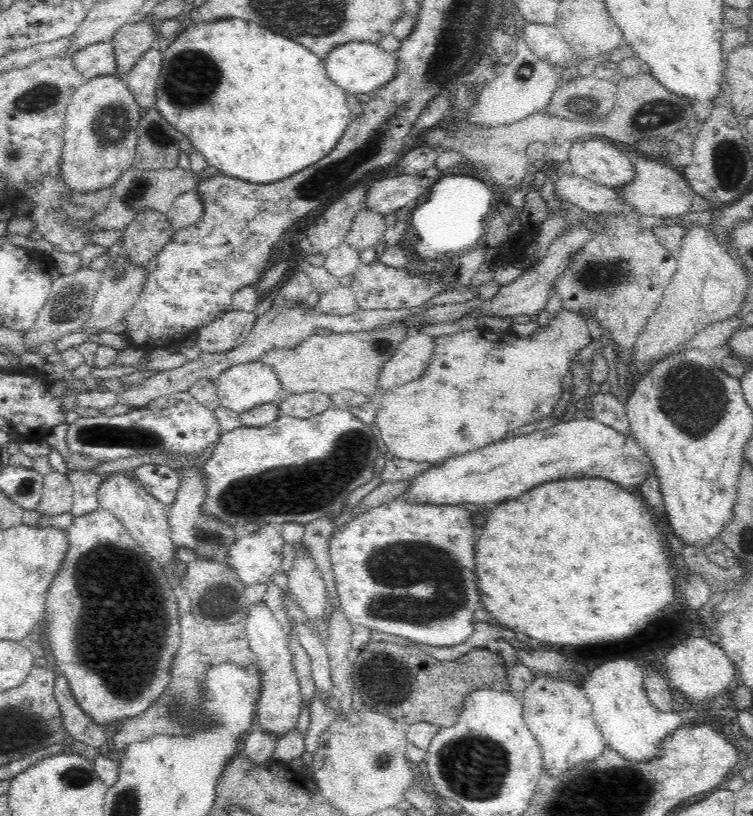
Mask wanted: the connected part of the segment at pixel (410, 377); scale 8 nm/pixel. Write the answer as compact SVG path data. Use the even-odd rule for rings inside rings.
M421 332L408 335L380 370L379 389L388 391L421 378L434 354L434 337Z

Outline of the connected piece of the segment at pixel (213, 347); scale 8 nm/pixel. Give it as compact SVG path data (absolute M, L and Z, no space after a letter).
M226 310L210 324L198 329L197 345L202 351L222 353L242 344L257 329L261 318L254 311Z

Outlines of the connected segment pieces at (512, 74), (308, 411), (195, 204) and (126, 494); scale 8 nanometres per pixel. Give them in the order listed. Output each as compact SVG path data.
M523 36L516 37L517 53L514 60L505 65L503 73L485 84L477 94L465 118L468 123L484 128L514 124L532 113L543 112L548 106L565 66L552 66L547 60L538 58L524 39Z
M306 392L301 394L289 394L286 400L280 404L280 412L283 415L296 416L296 418L312 418L334 408L331 396L318 392Z
M196 190L182 193L174 202L173 207L166 212L168 221L172 223L172 227L178 230L194 224L202 218L204 214L204 203L202 197Z
M127 470L118 472L110 472L108 478L102 482L98 490L98 500L100 509L110 512L122 525L124 525L128 532L136 539L136 542L152 557L162 564L168 572L174 572L174 552L176 544L171 540L171 533L169 521L167 520L167 511L165 505L158 502L147 490L143 489L141 482Z

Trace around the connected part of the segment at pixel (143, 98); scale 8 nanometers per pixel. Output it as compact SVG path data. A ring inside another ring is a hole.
M148 49L126 75L128 88L142 107L142 112L155 107L157 82L163 67L163 52L160 49Z

